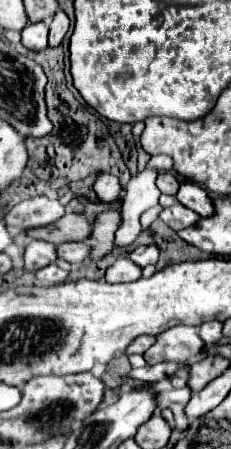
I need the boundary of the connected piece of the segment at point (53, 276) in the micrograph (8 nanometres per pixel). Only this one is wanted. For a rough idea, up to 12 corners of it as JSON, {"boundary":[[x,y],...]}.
{"boundary":[[54,263],[36,271],[36,279],[56,285],[68,279],[68,271]]}

